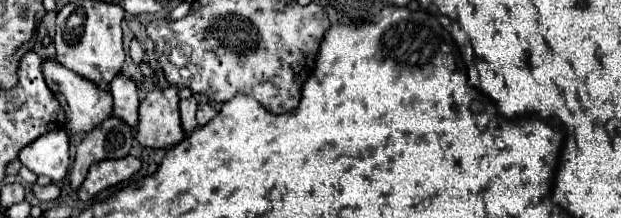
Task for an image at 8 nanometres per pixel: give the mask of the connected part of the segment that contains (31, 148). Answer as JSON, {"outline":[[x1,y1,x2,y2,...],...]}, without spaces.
{"outline":[[56,130,42,134,38,140,22,148,18,158,36,176,48,176,52,182,60,182,70,164,66,132]]}

